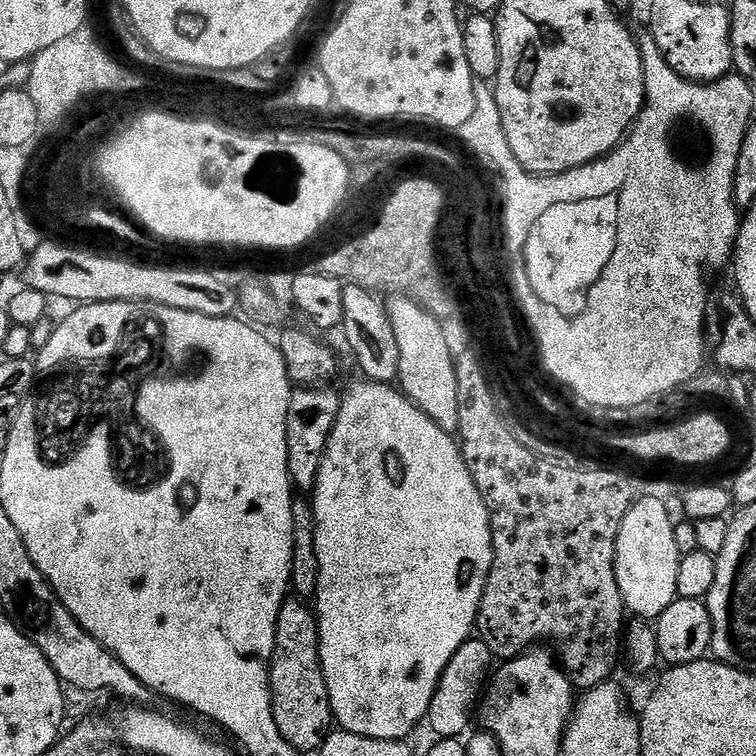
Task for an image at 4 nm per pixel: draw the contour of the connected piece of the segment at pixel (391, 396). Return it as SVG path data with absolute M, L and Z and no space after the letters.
M363 382L364 384L356 384L347 393L343 393L340 402L340 413L336 419L334 430L330 434L330 442L326 446L326 454L322 458L322 466L318 470L318 482L316 487L310 493L310 501L314 512L314 522L316 523L316 533L314 534L314 542L318 556L318 580L317 588L314 595L314 611L316 619L320 625L320 665L324 671L326 678L326 686L328 687L328 697L332 703L332 715L335 723L350 735L362 735L366 739L380 740L399 740L407 741L408 735L415 730L419 724L425 723L428 711L430 710L430 702L434 698L434 690L438 686L438 682L442 678L442 674L446 670L446 666L450 662L450 658L454 658L464 643L473 635L476 628L476 615L480 613L480 599L484 593L484 587L488 581L488 575L492 569L492 521L488 519L488 508L484 505L484 500L480 497L478 486L474 482L474 478L470 474L470 470L466 466L464 456L460 452L460 445L449 433L442 431L436 423L431 420L426 413L417 408L413 400L409 400L399 387L392 384L373 384L371 382Z

